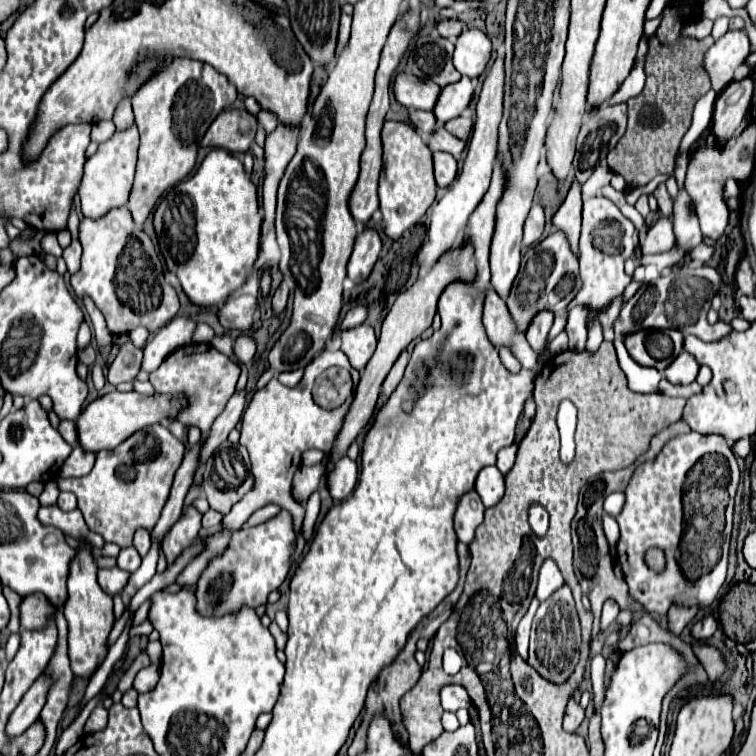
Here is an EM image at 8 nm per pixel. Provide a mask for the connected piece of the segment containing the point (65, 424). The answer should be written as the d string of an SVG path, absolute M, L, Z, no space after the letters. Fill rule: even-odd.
M60 420L60 424L58 424L58 432L62 434L62 438L68 442L68 444L72 444L72 446L76 446L76 426L74 426L74 422L70 422L70 420Z

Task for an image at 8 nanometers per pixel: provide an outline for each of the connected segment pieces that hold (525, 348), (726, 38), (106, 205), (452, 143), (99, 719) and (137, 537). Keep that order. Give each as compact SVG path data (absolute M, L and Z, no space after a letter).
M494 288L486 290L484 296L484 316L482 316L488 340L494 346L510 346L512 352L518 356L522 368L526 370L538 370L538 354L526 344L526 336L518 334L514 330L514 324L510 320L510 312L506 312L506 304L500 300L500 296L494 292Z
M728 30L720 36L704 56L704 70L710 76L714 92L722 92L734 78L734 70L750 56L750 42L744 30Z
M132 124L126 130L116 130L112 138L102 142L92 158L86 160L84 164L84 174L80 180L78 196L82 202L82 214L86 218L102 218L108 214L112 208L120 208L128 202L132 182L134 182L134 172L136 172L136 152L138 152L138 130L136 124Z
M438 124L436 130L428 136L428 146L430 146L430 150L448 152L448 154L452 154L452 156L458 160L460 154L462 154L462 150L466 148L466 142L462 142L462 140L450 136L450 134L446 132L446 128Z
M98 704L98 706L92 710L90 718L86 720L84 732L92 734L92 732L98 732L98 730L104 730L104 728L106 728L106 722L108 722L108 712L106 712L106 708L104 708L102 704Z
M138 528L136 530L136 534L134 534L134 546L140 552L140 556L148 554L148 550L152 546L152 540L150 540L150 532L146 528Z

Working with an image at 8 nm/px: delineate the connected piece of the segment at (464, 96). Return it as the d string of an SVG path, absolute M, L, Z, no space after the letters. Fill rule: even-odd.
M462 76L458 82L454 84L448 84L442 88L438 100L436 100L436 106L434 106L434 116L440 124L460 116L462 110L468 108L470 104L470 98L472 98L472 92L474 92L474 86L470 82L470 78Z

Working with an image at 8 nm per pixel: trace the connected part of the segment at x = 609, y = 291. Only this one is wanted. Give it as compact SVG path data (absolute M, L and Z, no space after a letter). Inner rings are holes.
M604 196L584 200L582 208L582 234L580 234L580 280L582 288L578 290L574 302L586 304L588 308L606 308L612 302L612 296L624 292L630 284L630 276L624 272L624 260L636 252L638 232L634 224Z

